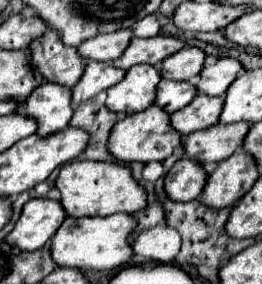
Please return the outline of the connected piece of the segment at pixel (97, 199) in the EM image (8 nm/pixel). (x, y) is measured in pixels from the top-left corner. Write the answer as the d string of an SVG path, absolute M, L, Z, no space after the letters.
M76 160L66 166L62 166L56 188L62 192L62 206L68 216L80 218L80 216L112 216L116 212L134 214L138 210L144 210L148 204L146 188L140 186L132 170L118 162L92 162L92 160Z

